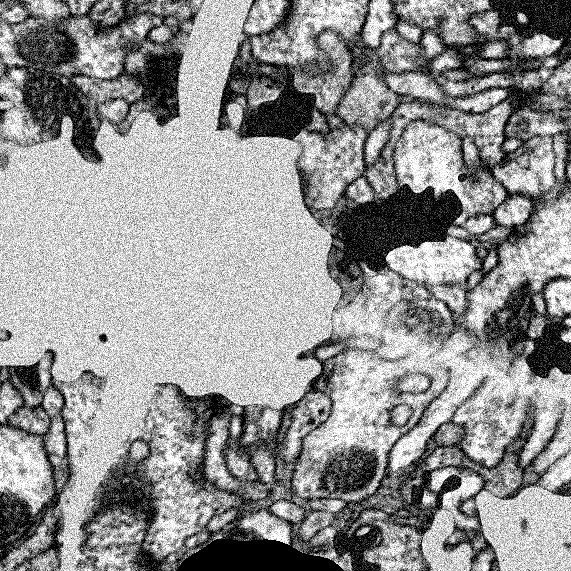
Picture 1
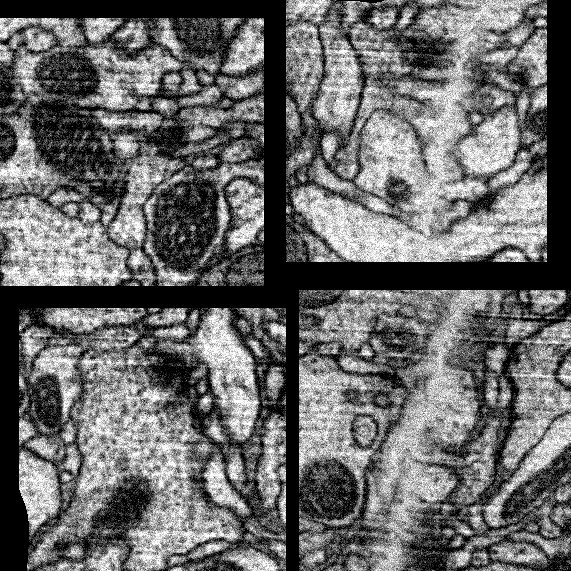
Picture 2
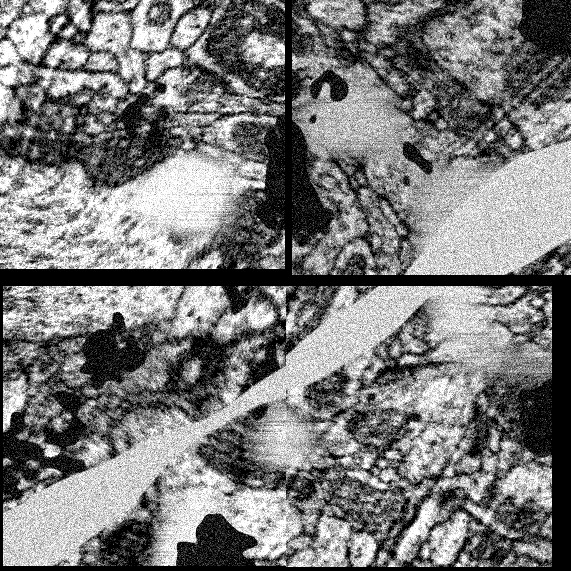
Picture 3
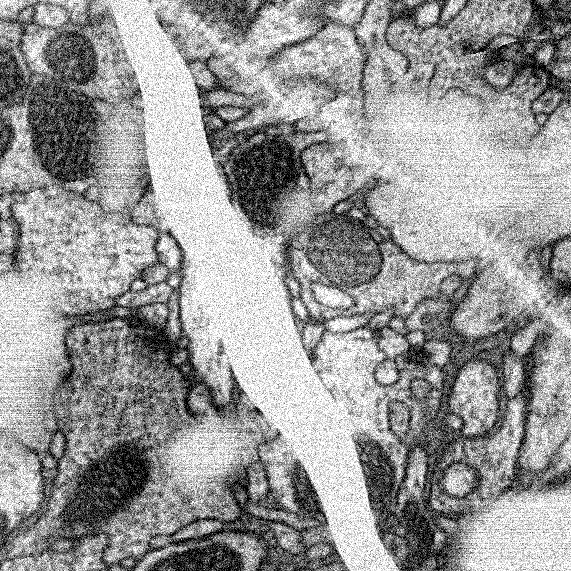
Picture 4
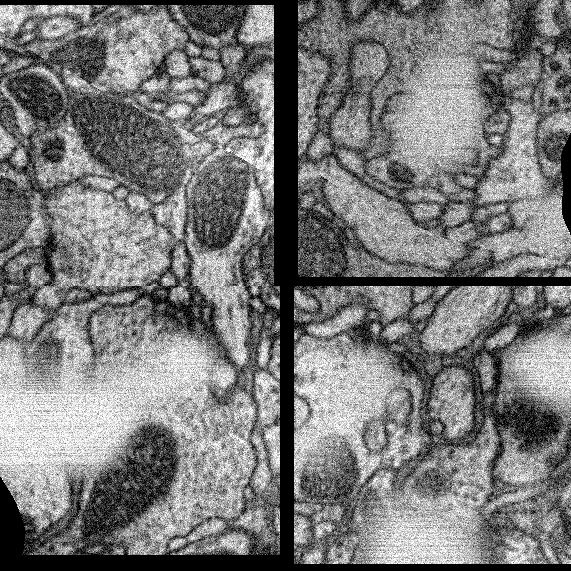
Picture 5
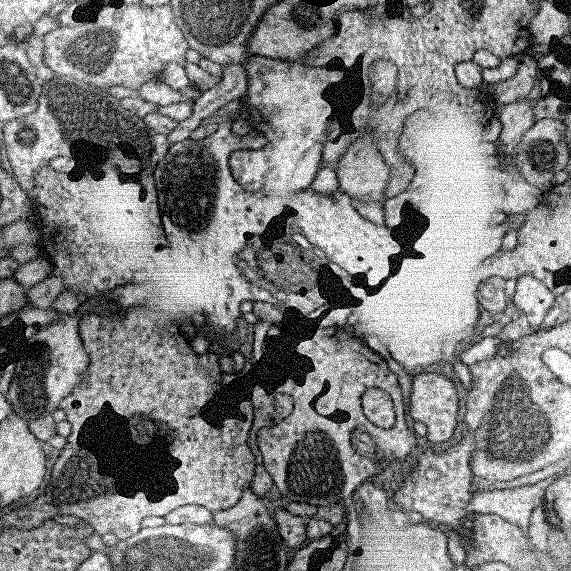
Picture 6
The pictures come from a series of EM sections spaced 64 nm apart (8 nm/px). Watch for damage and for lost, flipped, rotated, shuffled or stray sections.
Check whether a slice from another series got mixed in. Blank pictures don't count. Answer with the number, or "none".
3

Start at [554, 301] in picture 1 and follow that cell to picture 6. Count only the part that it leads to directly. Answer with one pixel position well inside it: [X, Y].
[534, 299]

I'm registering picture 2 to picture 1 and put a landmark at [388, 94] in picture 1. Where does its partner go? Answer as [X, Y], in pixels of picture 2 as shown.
[356, 88]

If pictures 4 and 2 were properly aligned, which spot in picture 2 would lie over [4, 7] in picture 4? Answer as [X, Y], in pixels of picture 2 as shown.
[0, 29]

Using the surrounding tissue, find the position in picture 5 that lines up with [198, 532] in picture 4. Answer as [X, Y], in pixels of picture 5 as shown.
[209, 532]

